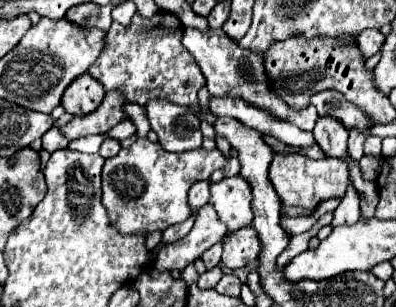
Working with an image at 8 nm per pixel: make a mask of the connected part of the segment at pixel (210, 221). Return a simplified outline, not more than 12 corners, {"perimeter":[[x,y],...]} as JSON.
{"perimeter":[[211,203],[197,211],[191,233],[163,245],[157,271],[185,269],[221,241],[227,227]]}

